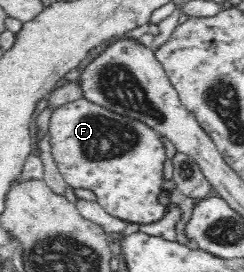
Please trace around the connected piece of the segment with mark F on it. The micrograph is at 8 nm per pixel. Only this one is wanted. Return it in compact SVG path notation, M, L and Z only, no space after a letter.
M84 97L55 107L48 126L52 156L67 184L91 190L113 218L135 224L159 222L165 206L159 202L167 160L161 136L153 127L123 116Z

